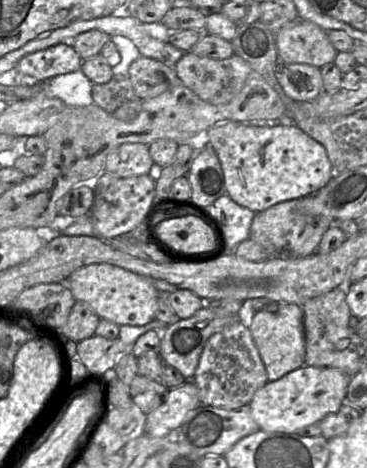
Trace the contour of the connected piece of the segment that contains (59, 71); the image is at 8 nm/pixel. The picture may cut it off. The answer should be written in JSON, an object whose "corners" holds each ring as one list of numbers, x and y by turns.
{"corners":[[59,43,24,56,16,68,24,75,41,82,81,69,83,60,73,45]]}

